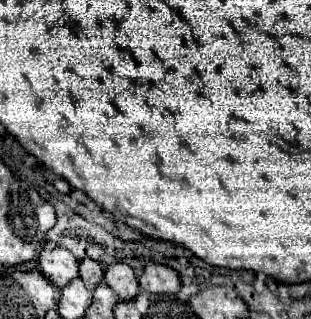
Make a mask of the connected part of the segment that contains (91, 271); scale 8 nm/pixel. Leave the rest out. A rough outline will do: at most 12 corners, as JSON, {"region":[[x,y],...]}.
{"region":[[84,259],[80,279],[90,291],[102,281],[102,263]]}

